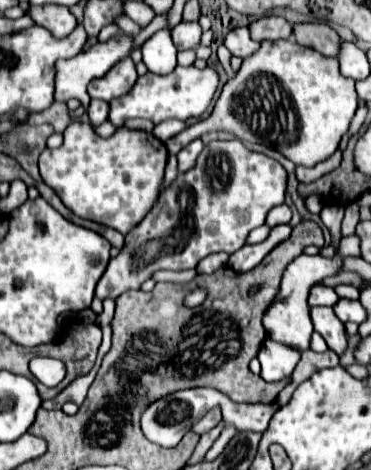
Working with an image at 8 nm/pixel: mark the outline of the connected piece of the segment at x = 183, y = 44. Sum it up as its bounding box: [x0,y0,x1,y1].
[172,21,202,51]

